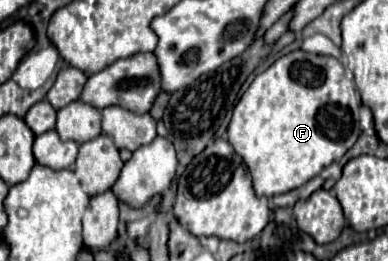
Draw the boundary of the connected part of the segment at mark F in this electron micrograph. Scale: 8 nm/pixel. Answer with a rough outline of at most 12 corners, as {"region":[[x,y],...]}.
{"region":[[289,52],[233,108],[257,196],[303,186],[359,138],[353,76]]}

